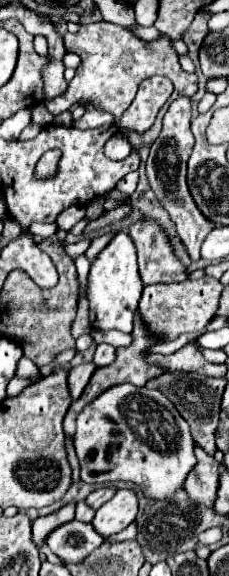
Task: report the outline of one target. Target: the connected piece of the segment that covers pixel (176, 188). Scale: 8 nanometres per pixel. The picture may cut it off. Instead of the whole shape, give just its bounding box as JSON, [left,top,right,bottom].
[147,97,213,261]

